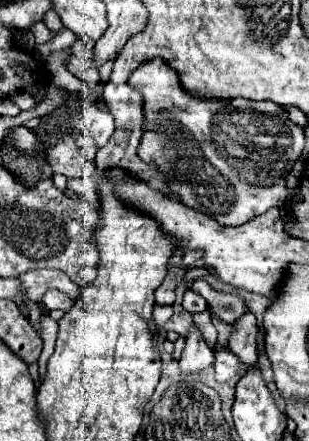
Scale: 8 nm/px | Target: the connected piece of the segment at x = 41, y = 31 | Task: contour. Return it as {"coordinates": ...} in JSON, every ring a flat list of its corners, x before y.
{"coordinates":[[37,22,37,24,33,24,31,26,31,32,33,32,33,36,35,36,35,42,37,44,43,44,43,42,47,42,47,40,51,40,53,38,53,34,47,30,47,26,45,24,41,24,41,22]]}

